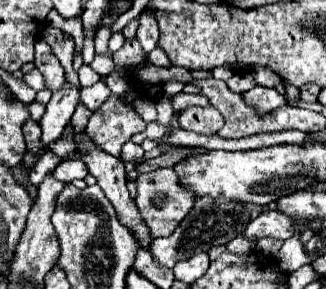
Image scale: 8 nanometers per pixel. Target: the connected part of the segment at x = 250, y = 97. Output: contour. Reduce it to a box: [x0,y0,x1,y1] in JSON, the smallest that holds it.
[241,85,287,115]

